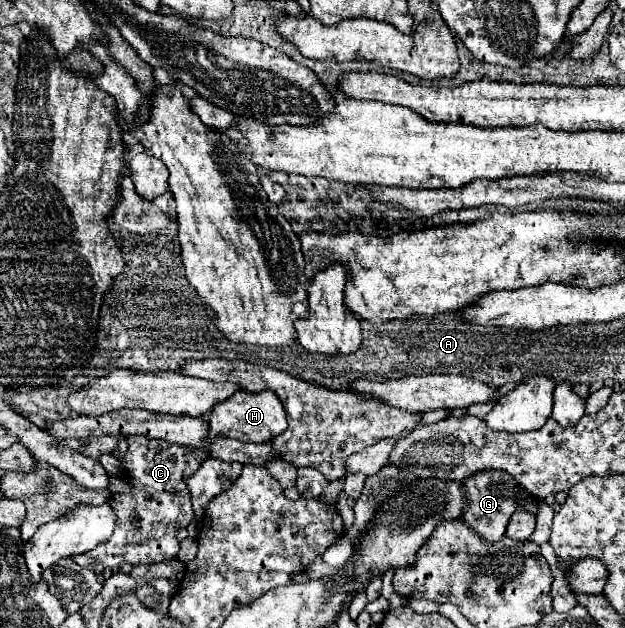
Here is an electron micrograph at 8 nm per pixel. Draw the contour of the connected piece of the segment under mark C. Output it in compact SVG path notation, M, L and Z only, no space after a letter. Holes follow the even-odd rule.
M129 436L129 450L121 460L125 478L133 484L131 494L115 494L111 498L111 508L117 516L115 530L109 540L97 548L72 559L85 568L101 574L105 568L119 570L123 564L153 564L161 560L171 560L179 552L179 540L175 538L181 526L193 520L191 492L185 484L199 464L209 456L207 450L197 450L181 444L171 444L167 440L147 440L147 436ZM131 516L139 518L139 528L131 524Z

